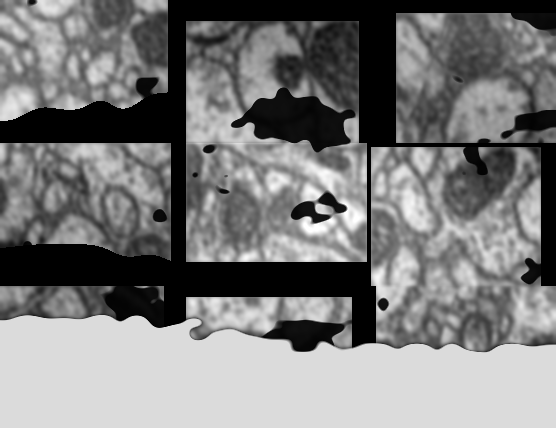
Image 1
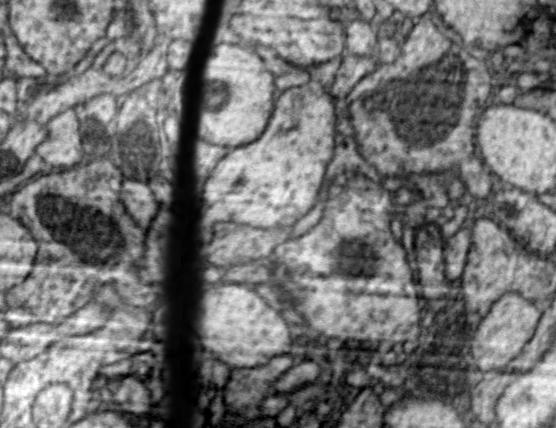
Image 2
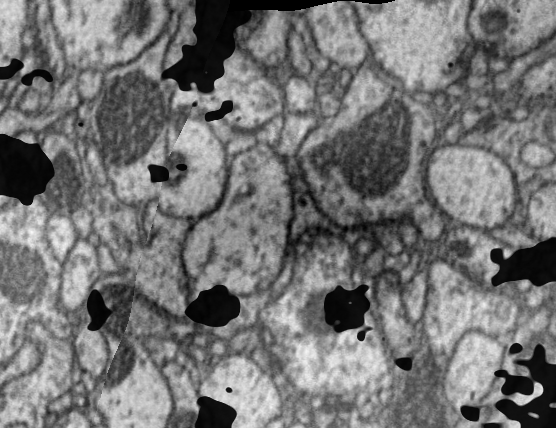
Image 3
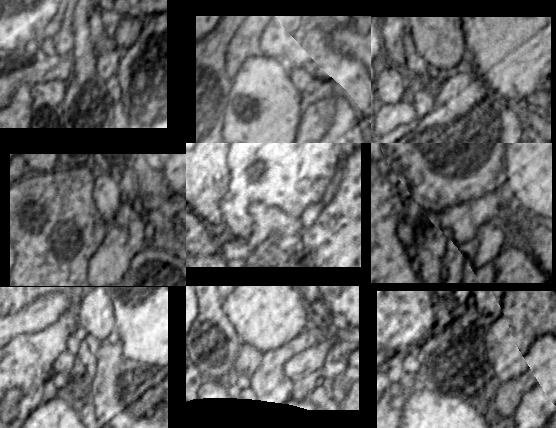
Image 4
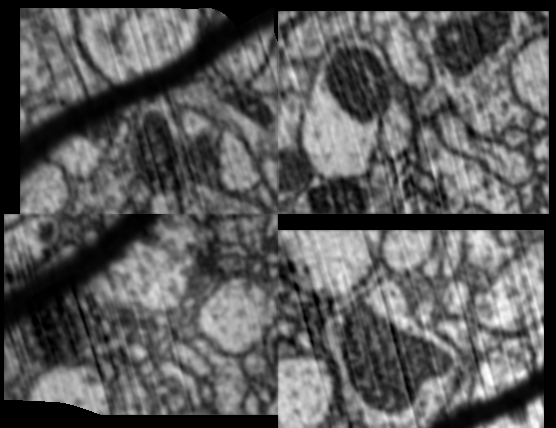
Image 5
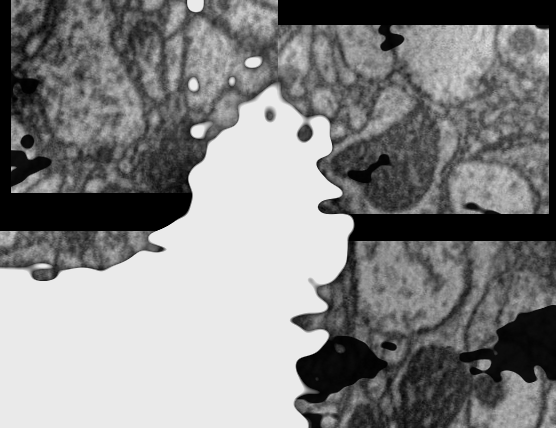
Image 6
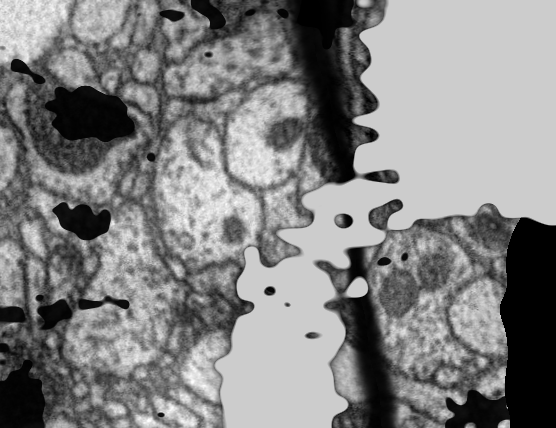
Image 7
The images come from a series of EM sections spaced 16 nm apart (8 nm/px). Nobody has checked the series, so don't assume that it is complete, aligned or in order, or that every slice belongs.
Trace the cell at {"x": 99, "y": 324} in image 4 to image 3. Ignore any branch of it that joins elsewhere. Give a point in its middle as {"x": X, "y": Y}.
{"x": 90, "y": 350}

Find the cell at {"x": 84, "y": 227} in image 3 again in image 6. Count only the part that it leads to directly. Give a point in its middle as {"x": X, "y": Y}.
{"x": 90, "y": 259}

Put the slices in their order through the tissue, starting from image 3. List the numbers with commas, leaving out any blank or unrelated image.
3, 2, 1, 5, 6, 7, 4

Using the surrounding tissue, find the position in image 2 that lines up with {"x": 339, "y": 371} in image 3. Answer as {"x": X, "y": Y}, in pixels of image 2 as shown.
{"x": 365, "y": 317}

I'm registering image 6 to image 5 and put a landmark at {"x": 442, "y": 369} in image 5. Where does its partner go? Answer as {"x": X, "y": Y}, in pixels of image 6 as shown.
{"x": 339, "y": 172}

